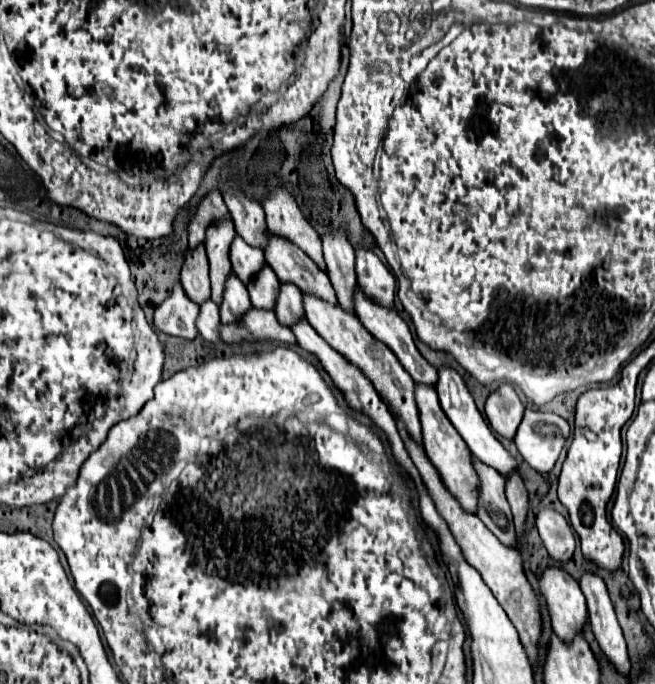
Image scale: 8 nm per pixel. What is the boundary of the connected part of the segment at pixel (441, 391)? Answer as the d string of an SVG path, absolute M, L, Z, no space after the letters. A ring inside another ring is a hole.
M447 364L439 366L439 368L437 368L437 374L439 374L439 380L437 380L437 384L435 384L435 390L437 390L437 394L439 394L441 408L443 408L443 412L447 414L447 418L451 420L451 424L455 426L455 430L461 434L461 438L465 440L465 444L469 446L469 450L471 450L481 462L485 462L487 466L493 466L495 470L499 470L503 476L509 474L509 470L515 470L517 464L515 464L513 456L511 456L511 454L501 446L501 442L493 436L493 432L491 432L491 428L487 426L485 418L483 418L481 412L477 410L475 400L473 400L473 396L471 396L471 392L469 392L465 380L461 378L461 374L459 374L457 370L453 370L451 366L447 366Z

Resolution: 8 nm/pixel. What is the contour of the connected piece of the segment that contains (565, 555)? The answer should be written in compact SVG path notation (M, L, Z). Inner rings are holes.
M545 506L537 512L539 536L555 562L565 562L573 556L575 534L569 522L551 506Z

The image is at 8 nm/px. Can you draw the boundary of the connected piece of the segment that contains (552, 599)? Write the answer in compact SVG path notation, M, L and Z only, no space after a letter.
M545 568L539 576L539 594L545 598L557 636L567 640L581 632L587 618L587 604L575 578L563 568Z

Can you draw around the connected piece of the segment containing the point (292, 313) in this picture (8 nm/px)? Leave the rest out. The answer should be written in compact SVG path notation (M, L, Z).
M281 282L275 302L275 314L285 326L291 326L297 314L305 314L305 310L301 310L301 290L295 284Z

